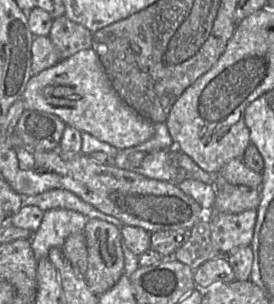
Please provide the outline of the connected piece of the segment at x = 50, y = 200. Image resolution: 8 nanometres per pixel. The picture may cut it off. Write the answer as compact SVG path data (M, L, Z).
M52 189L37 195L21 195L21 197L24 205L37 206L43 211L51 209L68 209L79 212L89 219L96 218L104 220L119 228L124 225L117 218L102 213L69 190Z

